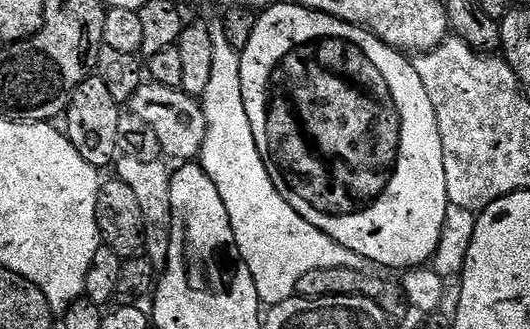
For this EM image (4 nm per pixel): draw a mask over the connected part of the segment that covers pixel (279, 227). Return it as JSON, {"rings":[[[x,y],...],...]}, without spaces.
{"rings":[[[221,29],[213,31],[213,44],[215,58],[211,65],[211,81],[199,97],[207,121],[199,165],[207,177],[215,181],[215,189],[219,189],[223,205],[227,205],[235,245],[247,269],[251,269],[262,304],[272,305],[294,298],[299,277],[303,277],[303,273],[311,273],[311,269],[362,269],[360,255],[339,245],[327,233],[315,229],[311,221],[299,217],[299,213],[283,201],[279,189],[275,189],[275,181],[271,181],[271,173],[267,173],[259,145],[255,145],[251,121],[247,121],[247,105],[243,105],[241,52],[231,47]]]}

